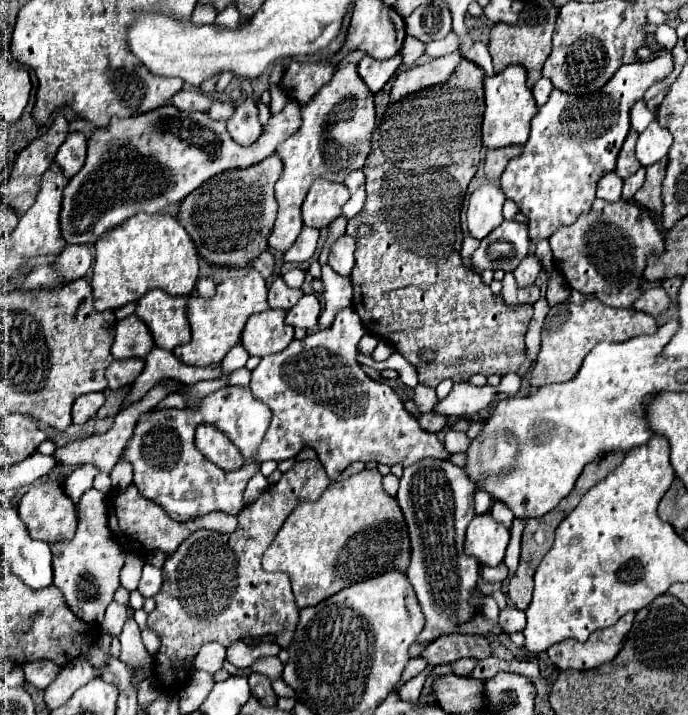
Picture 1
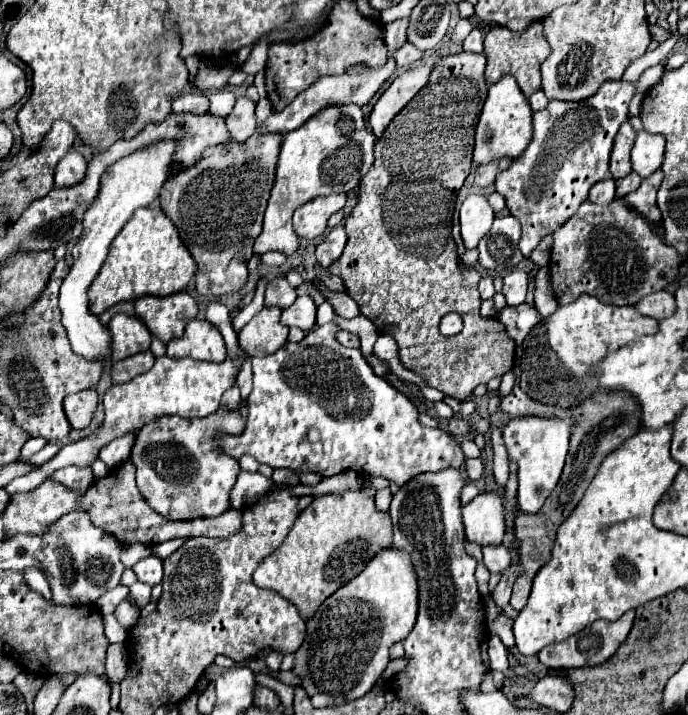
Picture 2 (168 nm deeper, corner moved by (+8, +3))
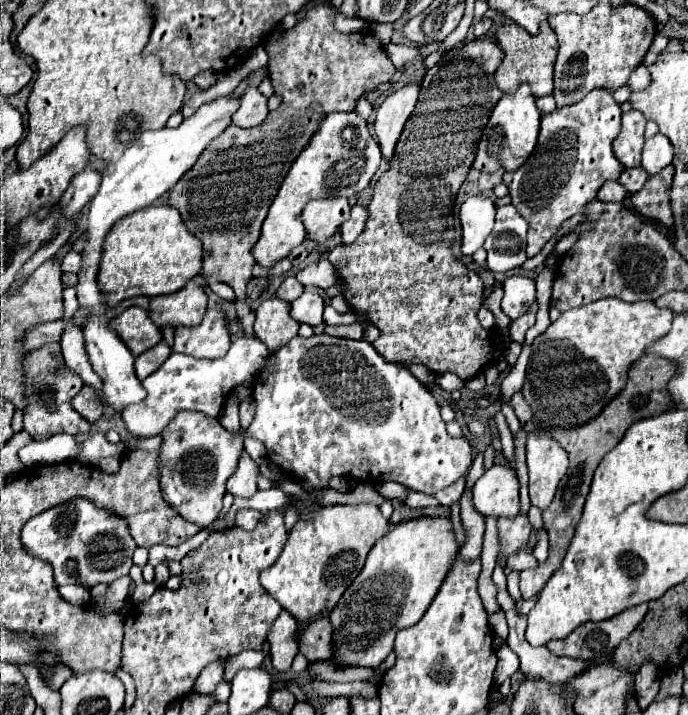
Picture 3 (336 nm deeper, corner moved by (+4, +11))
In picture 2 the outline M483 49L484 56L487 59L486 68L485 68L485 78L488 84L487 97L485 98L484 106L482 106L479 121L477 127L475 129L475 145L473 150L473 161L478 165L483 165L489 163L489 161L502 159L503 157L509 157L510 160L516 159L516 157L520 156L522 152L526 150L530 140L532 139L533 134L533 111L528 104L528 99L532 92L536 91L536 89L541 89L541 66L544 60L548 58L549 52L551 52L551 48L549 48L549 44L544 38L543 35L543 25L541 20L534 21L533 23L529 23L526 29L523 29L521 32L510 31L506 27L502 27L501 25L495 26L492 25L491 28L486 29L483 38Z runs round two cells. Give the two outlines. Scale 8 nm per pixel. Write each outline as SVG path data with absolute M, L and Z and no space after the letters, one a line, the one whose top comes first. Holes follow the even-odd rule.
M541 20L529 23L521 32L510 31L501 25L492 25L486 29L483 38L484 56L487 59L485 78L487 84L499 81L502 75L510 74L515 77L520 90L529 97L536 89L541 89L541 66L548 58L551 48L544 38Z
M502 75L499 81L488 84L487 97L475 129L473 161L483 165L503 157L509 157L510 160L516 159L526 150L532 139L532 118L532 108L513 75Z

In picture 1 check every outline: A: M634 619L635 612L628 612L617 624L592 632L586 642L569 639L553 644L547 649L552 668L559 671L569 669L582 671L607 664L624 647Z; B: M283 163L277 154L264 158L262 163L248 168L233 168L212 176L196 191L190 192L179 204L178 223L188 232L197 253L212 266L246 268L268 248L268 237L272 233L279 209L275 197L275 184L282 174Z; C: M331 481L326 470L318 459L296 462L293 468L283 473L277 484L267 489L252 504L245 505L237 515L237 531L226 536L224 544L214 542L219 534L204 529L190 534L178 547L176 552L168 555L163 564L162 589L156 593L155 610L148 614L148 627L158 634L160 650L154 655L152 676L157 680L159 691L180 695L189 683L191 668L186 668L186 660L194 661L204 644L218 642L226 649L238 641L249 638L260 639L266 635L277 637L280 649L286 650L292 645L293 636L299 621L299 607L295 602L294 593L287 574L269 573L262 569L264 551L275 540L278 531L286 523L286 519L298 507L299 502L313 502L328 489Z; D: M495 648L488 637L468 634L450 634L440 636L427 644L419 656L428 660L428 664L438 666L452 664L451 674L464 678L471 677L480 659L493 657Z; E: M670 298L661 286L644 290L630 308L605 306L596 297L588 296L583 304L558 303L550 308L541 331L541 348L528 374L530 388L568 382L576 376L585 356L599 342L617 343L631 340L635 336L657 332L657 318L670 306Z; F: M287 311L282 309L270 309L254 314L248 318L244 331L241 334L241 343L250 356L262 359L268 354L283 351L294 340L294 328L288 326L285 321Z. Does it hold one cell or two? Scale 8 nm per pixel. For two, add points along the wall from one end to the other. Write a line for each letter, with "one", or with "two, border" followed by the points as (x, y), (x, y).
A: one
B: one
C: one
D: two, border (479, 660), (465, 656), (459, 657), (450, 663)
E: two, border (630, 307), (639, 311), (645, 311), (656, 318)
F: one

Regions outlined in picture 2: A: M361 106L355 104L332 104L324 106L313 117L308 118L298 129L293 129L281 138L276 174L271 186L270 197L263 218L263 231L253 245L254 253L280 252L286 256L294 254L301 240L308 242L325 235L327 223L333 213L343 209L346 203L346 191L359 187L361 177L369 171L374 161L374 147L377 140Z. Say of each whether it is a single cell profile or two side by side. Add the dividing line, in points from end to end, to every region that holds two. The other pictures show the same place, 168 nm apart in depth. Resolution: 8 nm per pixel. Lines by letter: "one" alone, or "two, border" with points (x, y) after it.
A: two, border (344, 193), (331, 192), (315, 196), (301, 203), (293, 211), (291, 223), (300, 240)

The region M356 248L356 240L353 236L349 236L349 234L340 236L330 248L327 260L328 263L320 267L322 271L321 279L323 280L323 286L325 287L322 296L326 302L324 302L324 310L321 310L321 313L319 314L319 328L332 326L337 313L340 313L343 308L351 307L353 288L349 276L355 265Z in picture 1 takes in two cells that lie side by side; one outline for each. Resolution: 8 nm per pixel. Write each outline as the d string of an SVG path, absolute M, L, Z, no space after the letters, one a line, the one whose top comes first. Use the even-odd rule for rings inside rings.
M344 234L336 240L328 254L330 269L343 277L349 277L355 265L356 240L349 234Z
M327 263L320 267L325 290L323 292L324 310L319 314L319 328L332 326L337 313L343 308L351 307L353 288L349 277L339 276Z

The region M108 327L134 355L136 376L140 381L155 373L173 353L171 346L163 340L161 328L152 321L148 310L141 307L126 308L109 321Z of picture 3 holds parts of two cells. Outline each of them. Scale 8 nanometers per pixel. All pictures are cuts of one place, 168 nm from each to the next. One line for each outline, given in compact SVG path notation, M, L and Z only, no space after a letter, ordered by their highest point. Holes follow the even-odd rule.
M137 306L126 308L121 315L109 321L108 327L120 337L134 358L163 340L161 328L152 321L148 310Z
M160 340L159 344L156 344L152 349L148 349L147 352L141 353L139 357L135 358L134 362L138 379L143 381L146 377L155 373L172 353L171 346L164 340Z

